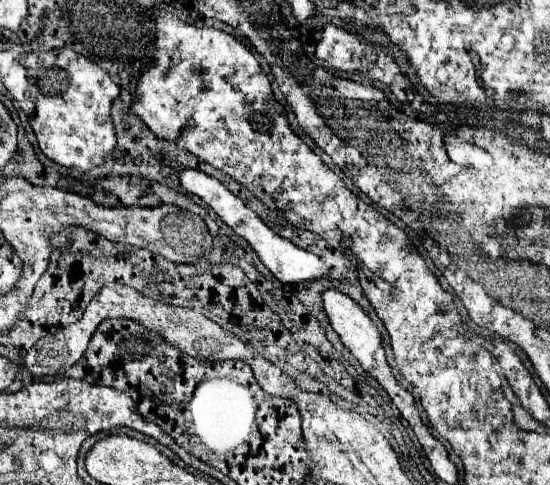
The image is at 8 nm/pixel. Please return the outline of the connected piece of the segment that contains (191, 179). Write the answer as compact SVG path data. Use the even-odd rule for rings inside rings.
M185 169L179 175L181 179L181 187L187 189L189 193L197 195L201 201L205 201L237 235L241 235L243 239L247 239L247 243L257 251L259 259L263 261L263 265L281 281L281 283L303 283L303 281L317 281L317 279L327 279L329 277L329 269L327 265L313 253L293 245L291 241L279 237L275 231L271 231L257 215L255 211L251 211L239 197L235 197L221 181L195 171L195 169Z

